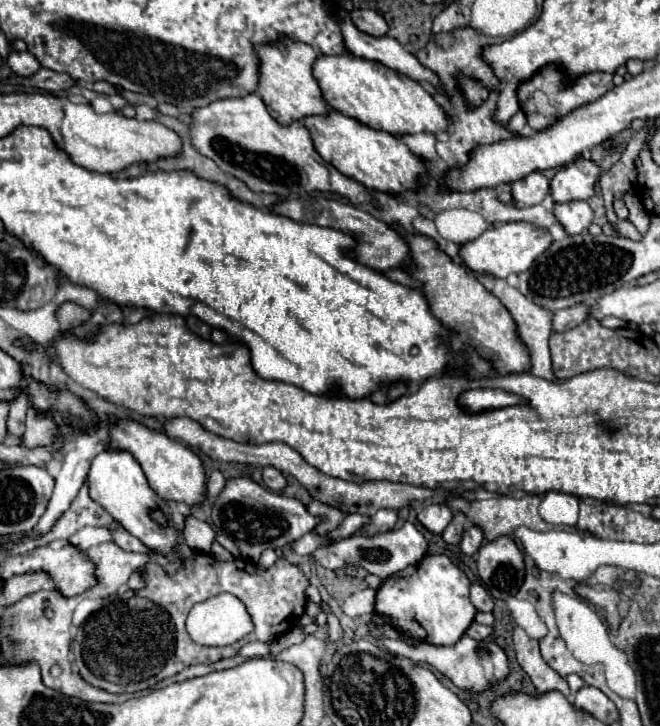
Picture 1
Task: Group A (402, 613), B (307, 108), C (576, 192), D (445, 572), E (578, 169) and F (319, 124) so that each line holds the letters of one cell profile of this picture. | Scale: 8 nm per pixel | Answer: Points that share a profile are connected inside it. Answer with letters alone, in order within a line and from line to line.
A D
B
C E
F

